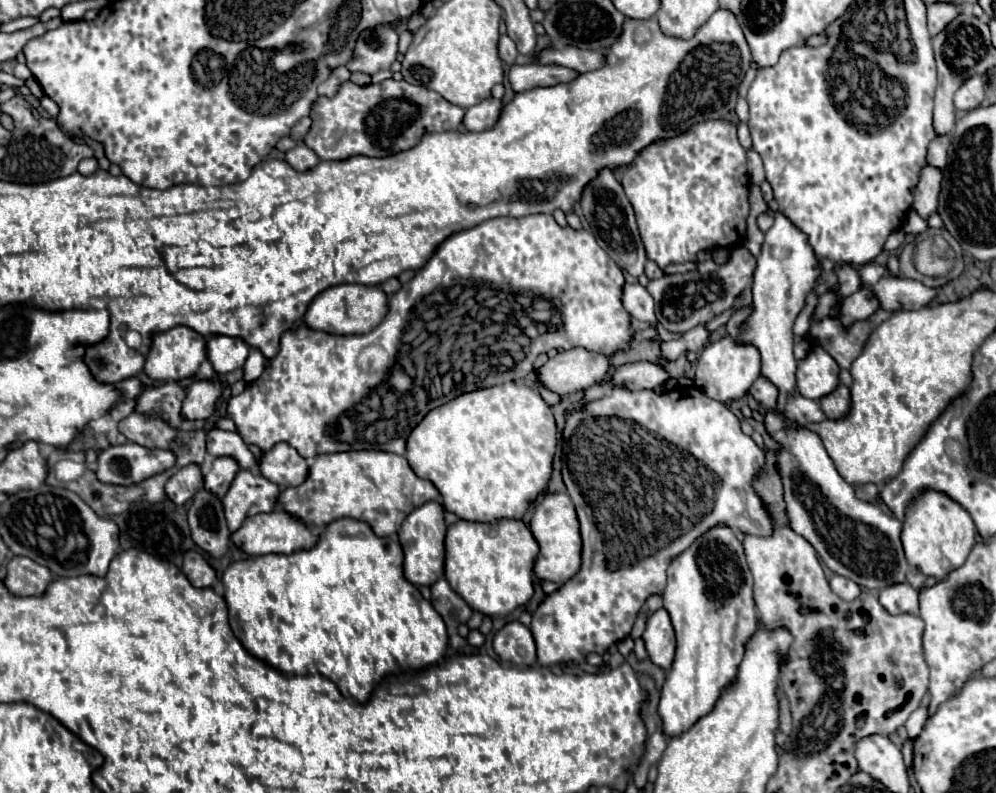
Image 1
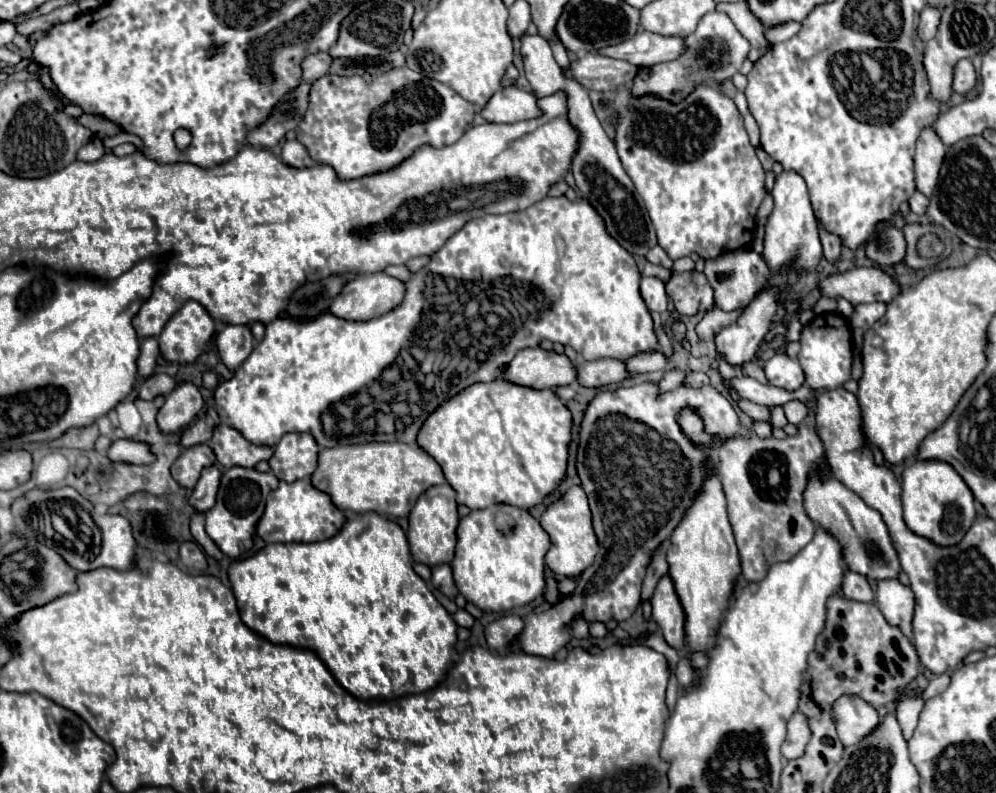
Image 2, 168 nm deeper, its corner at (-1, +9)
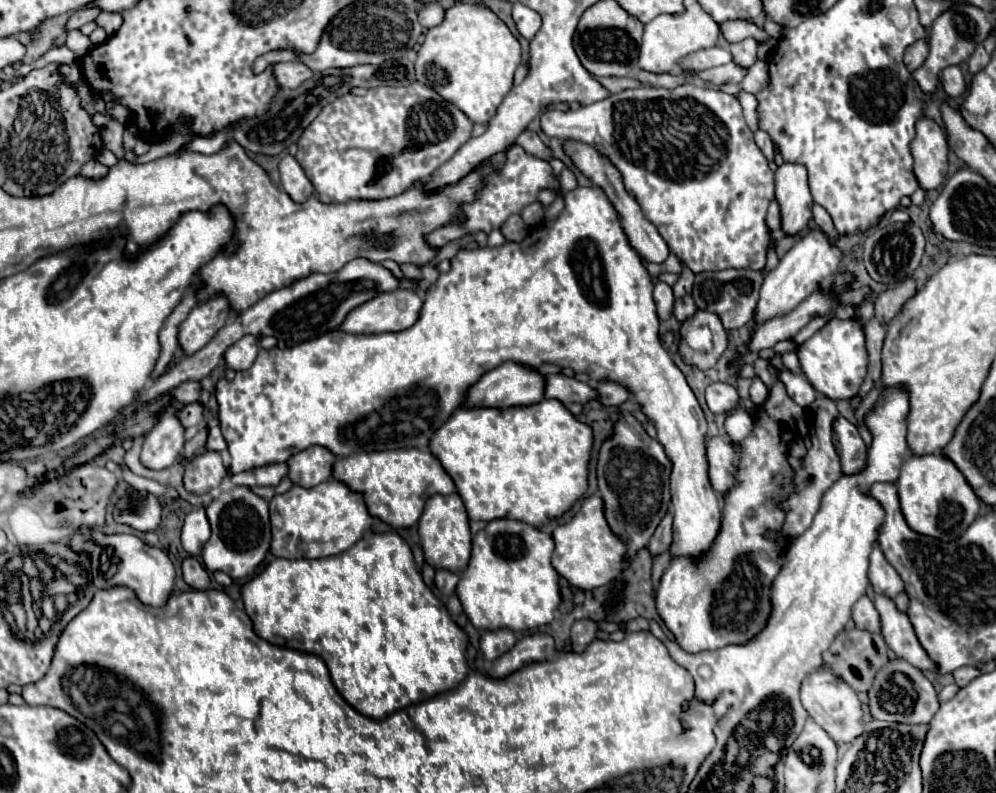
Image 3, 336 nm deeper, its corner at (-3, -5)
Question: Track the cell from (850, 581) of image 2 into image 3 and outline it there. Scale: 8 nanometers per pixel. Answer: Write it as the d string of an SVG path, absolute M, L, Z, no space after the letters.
M863 596L855 602L853 606L853 622L859 630L869 630L873 634L879 634L881 632L881 622L879 622L879 612L875 610L873 602Z

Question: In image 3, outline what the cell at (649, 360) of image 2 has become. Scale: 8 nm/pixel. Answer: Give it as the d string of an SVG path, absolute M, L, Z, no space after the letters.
M597 382L595 390L597 390L597 400L603 406L619 406L625 400L629 400L629 390L615 382Z

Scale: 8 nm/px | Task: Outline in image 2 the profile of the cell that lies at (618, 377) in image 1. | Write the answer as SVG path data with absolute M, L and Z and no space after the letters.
M593 360L577 364L577 380L583 386L607 386L629 378L627 366L621 360Z

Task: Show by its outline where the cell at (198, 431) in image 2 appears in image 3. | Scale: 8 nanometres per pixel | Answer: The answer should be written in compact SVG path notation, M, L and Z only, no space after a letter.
M211 420L209 422L209 442L207 442L207 448L209 450L217 450L221 454L227 452L227 442L219 430L219 422L217 420Z

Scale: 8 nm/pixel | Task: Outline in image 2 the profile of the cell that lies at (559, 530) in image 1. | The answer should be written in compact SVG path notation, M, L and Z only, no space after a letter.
M571 486L559 500L547 506L541 516L541 526L551 538L551 548L545 554L545 564L549 570L561 576L579 576L587 566L591 566L597 554L597 538L591 528L591 512L587 504L587 496L581 486Z

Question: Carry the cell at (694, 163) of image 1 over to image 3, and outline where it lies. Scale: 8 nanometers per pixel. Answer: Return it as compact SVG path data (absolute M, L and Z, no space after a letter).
M695 82L681 84L673 90L643 86L611 94L579 110L547 110L541 114L541 128L547 136L585 142L605 156L619 170L625 190L665 238L669 250L693 272L765 268L771 246L771 230L765 224L765 214L769 202L775 198L775 184L769 162L745 124L737 96Z

